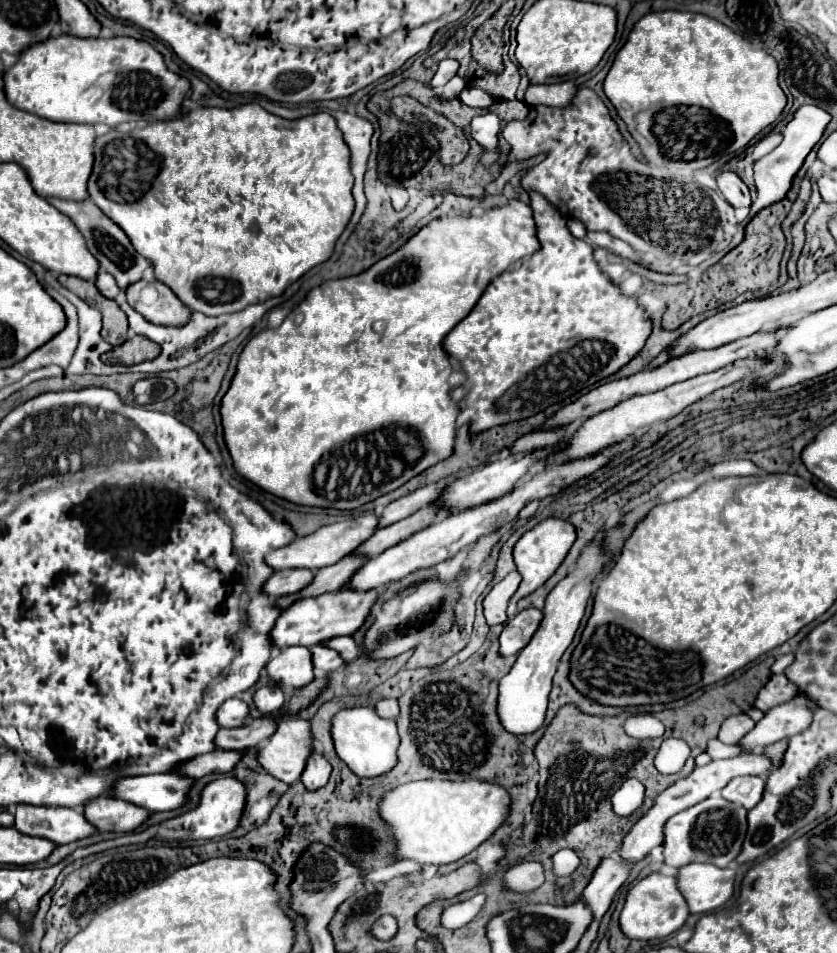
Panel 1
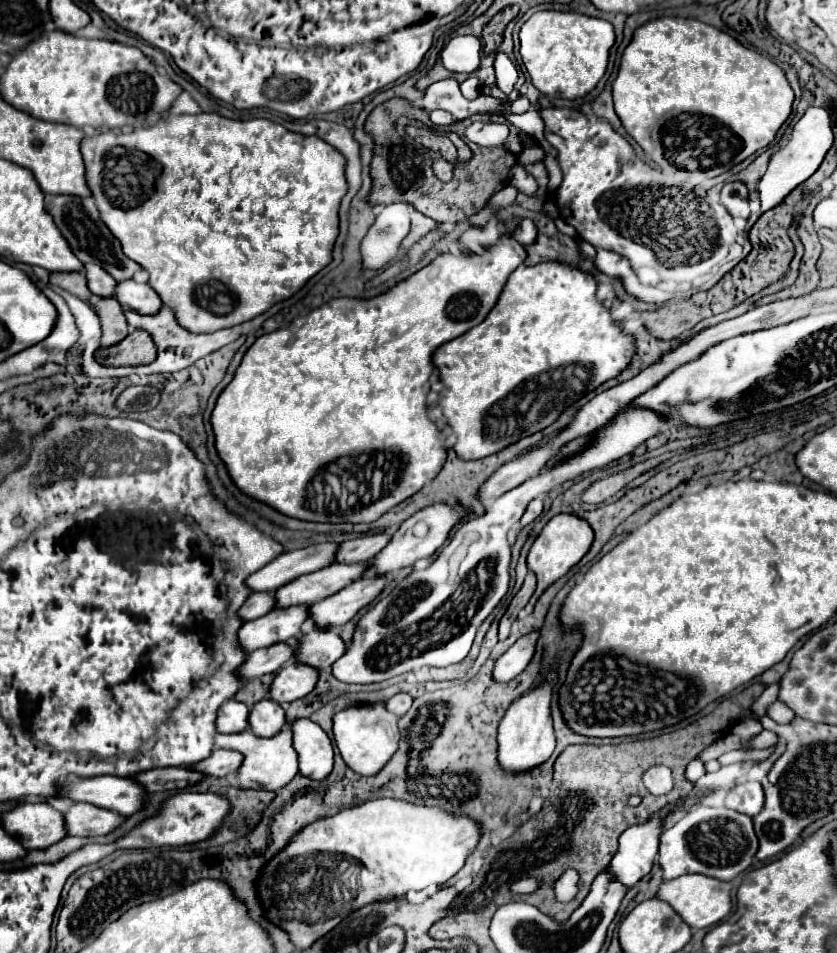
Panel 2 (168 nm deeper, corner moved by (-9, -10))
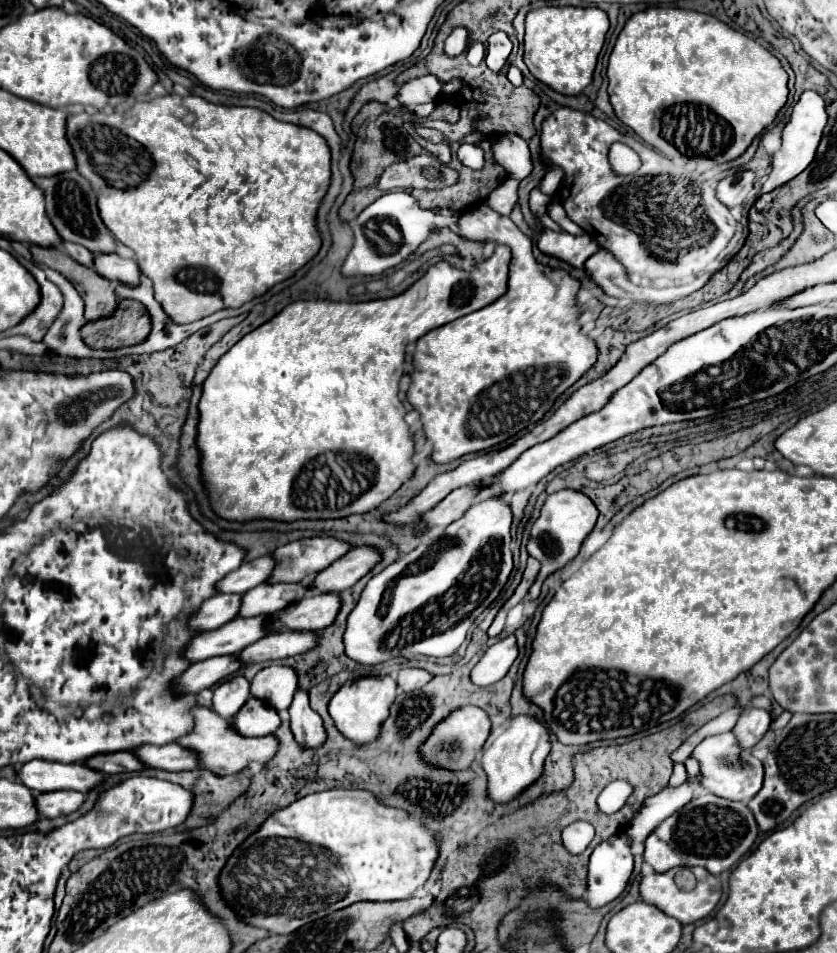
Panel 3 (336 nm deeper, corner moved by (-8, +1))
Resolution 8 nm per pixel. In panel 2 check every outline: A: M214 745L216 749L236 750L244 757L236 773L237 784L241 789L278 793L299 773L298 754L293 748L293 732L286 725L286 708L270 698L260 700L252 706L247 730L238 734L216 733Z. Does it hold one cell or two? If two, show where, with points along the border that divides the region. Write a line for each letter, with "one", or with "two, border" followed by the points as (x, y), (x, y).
A: two, border (285, 725), (273, 735), (267, 736), (257, 736), (248, 729)

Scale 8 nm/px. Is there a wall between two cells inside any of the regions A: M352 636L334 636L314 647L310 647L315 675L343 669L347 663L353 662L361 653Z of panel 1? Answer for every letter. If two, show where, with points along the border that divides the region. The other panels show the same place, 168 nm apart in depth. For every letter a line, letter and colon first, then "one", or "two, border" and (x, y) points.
A: two, border (321, 645), (324, 644), (331, 648), (347, 662)

